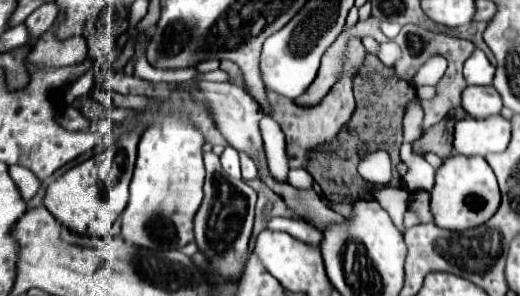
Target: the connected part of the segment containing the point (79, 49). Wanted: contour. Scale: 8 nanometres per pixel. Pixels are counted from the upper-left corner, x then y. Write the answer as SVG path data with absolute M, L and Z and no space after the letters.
M53 24L53 28L41 36L41 42L37 42L37 46L33 48L33 52L29 52L29 56L25 58L25 62L29 62L29 66L71 66L71 64L79 64L85 62L87 58L87 44L83 38L69 38L69 40L57 40L55 30L57 24Z

